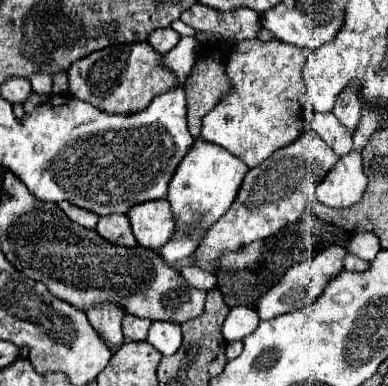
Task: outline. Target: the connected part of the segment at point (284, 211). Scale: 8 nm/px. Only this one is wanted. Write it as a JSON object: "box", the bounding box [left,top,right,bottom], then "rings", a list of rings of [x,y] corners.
{"box":[192,131,340,273],"rings":[[[310,131],[300,135],[300,139],[296,139],[288,147],[274,151],[262,165],[250,169],[244,175],[232,207],[224,213],[224,217],[216,221],[216,225],[208,229],[204,241],[192,253],[194,265],[212,273],[216,271],[216,263],[224,253],[234,253],[252,241],[274,235],[288,223],[296,223],[302,217],[306,205],[316,201],[316,185],[320,183],[320,179],[324,179],[324,175],[338,159],[340,157],[336,157],[332,149],[316,133]]]}

